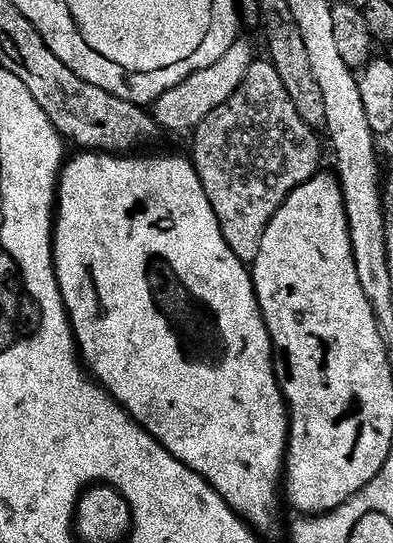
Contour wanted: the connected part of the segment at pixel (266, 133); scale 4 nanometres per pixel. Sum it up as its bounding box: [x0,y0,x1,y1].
[193,59,323,267]

